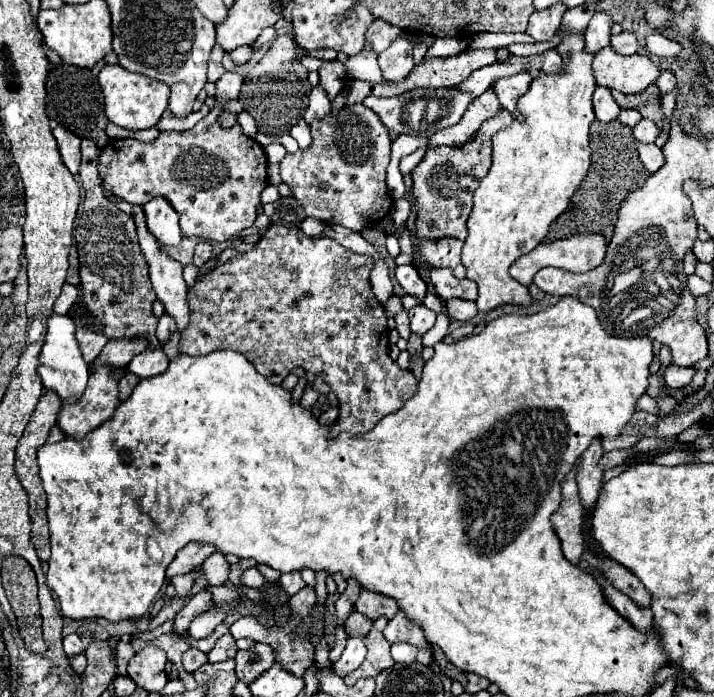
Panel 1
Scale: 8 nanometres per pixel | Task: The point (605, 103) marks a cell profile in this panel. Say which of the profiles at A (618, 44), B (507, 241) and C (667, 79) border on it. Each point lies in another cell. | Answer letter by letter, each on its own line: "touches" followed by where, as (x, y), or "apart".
A: apart
B: touches (592, 102)
C: apart

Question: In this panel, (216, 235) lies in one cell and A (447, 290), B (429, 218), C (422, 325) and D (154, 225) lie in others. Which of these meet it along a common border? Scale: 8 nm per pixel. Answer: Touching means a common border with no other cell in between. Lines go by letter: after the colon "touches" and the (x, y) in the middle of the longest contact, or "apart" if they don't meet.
A: apart
B: apart
C: apart
D: touches (172, 208)

